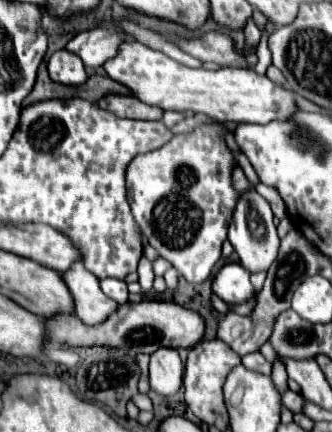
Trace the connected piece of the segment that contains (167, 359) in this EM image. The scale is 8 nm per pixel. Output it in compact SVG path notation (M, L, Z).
M158 348L150 354L150 388L158 394L174 394L182 386L182 360L172 348Z

